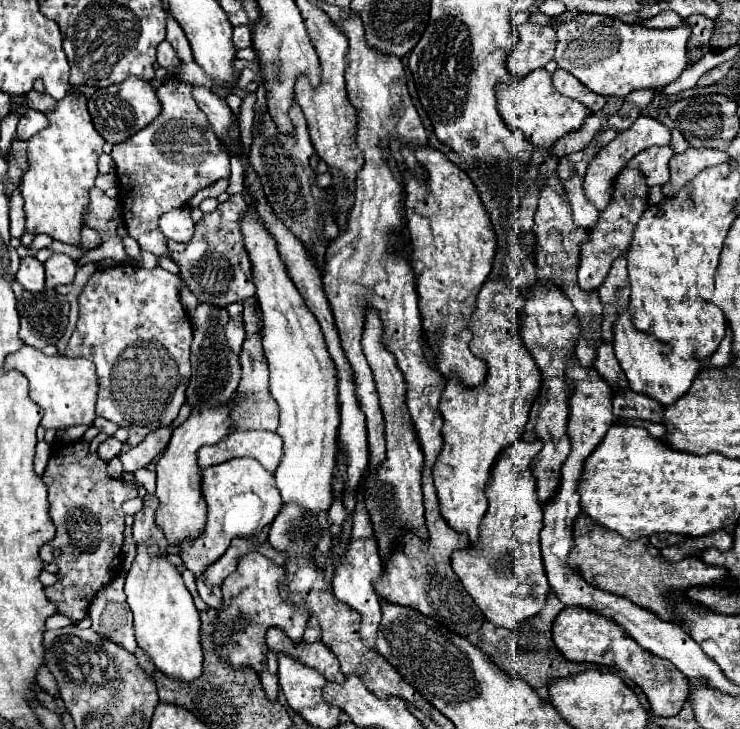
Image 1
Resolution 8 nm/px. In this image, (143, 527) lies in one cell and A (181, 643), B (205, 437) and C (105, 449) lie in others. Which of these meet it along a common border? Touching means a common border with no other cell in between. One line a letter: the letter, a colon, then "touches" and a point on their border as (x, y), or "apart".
A: touches (155, 542)
B: touches (155, 520)
C: apart

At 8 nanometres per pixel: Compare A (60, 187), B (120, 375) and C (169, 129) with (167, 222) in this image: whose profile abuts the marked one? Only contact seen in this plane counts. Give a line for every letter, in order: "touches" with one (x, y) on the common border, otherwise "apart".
A: apart
B: apart
C: touches (164, 214)

